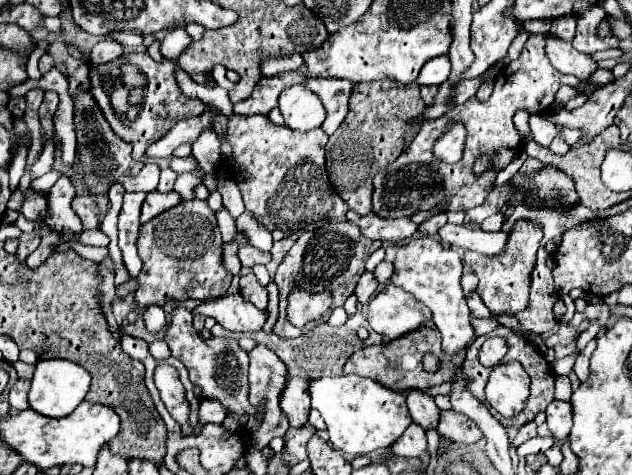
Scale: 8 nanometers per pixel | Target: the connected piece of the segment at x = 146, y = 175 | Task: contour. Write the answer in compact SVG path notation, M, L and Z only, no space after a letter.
M146 163L136 177L124 177L124 187L126 191L150 193L158 189L158 179L160 179L160 165Z

